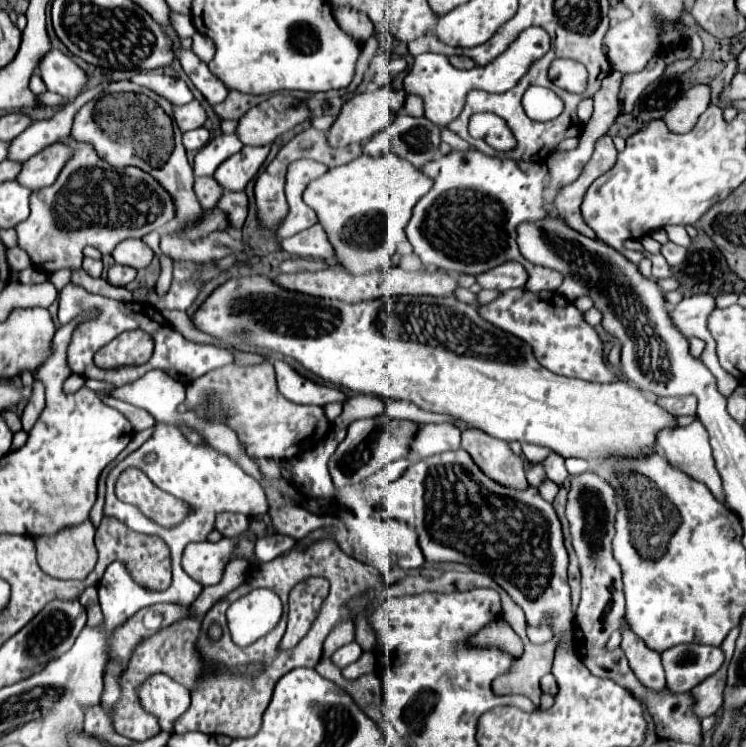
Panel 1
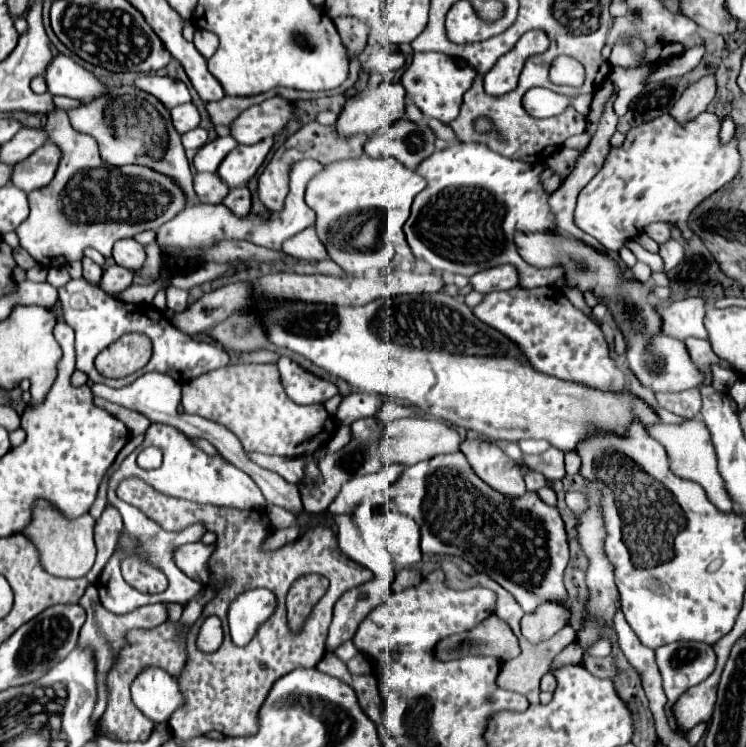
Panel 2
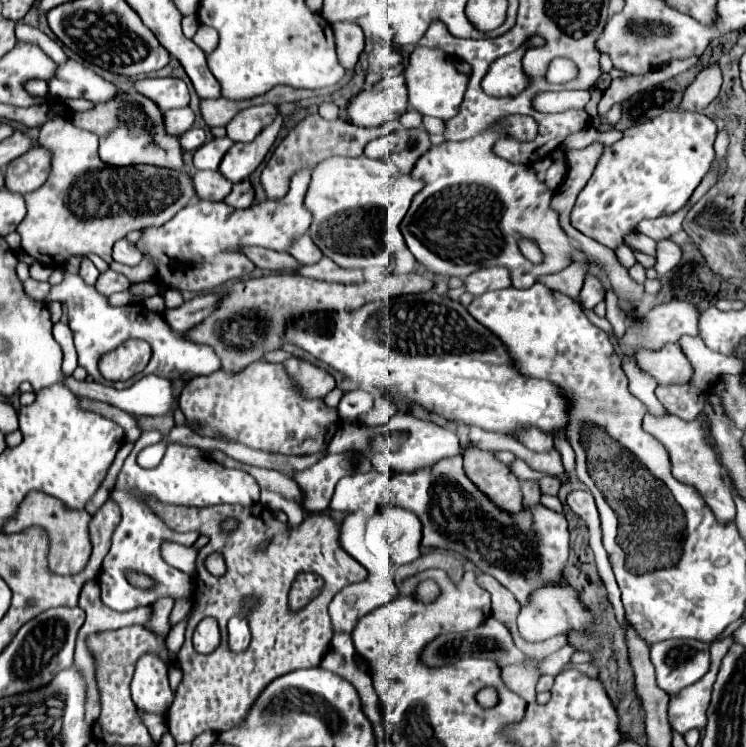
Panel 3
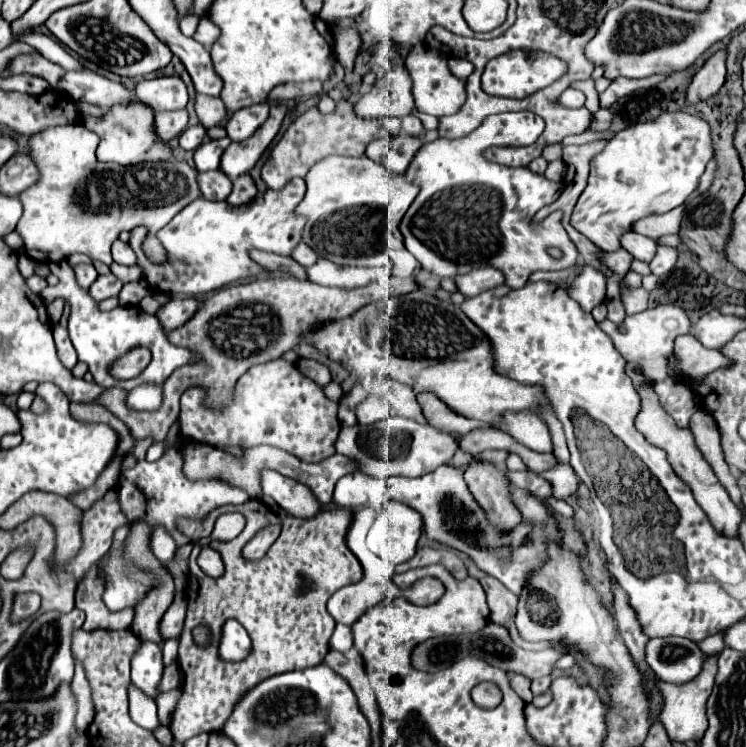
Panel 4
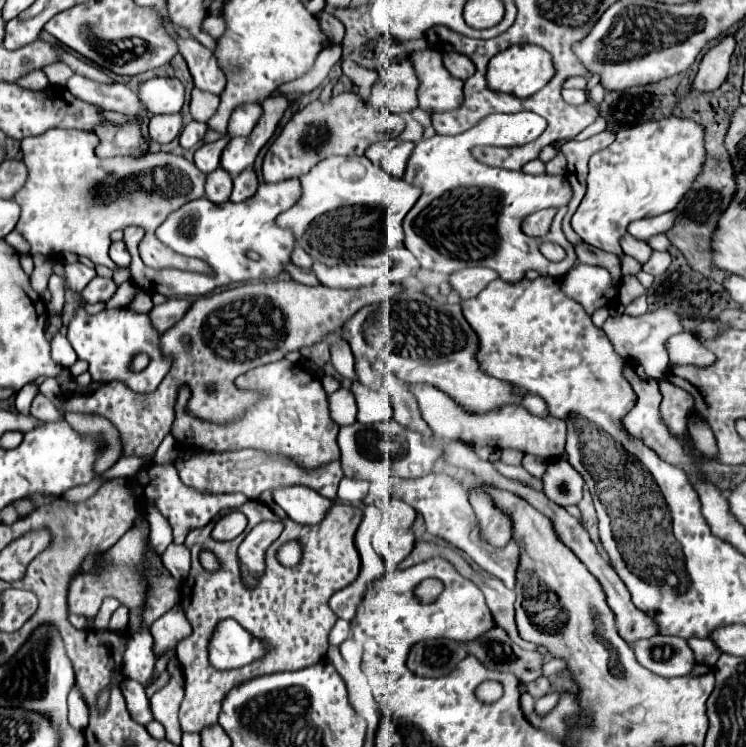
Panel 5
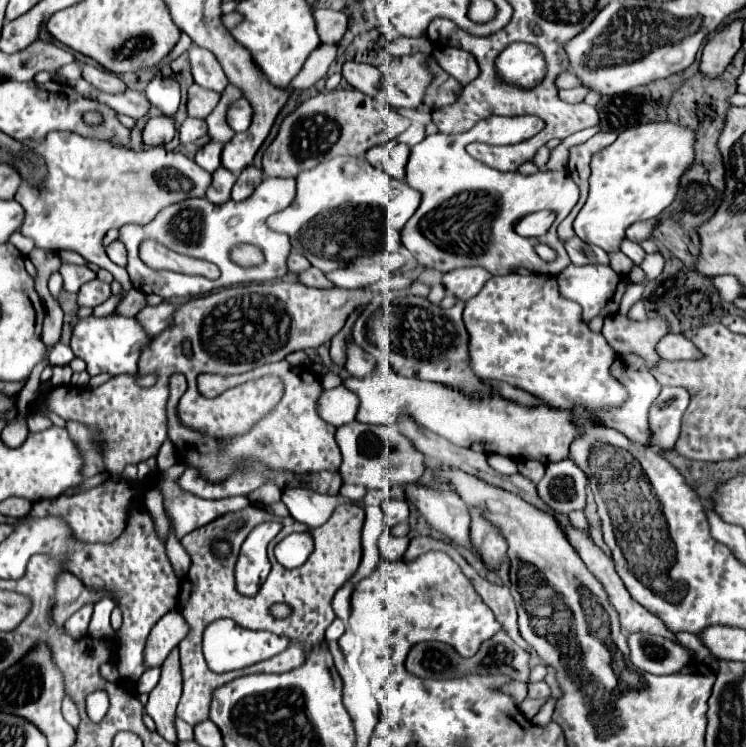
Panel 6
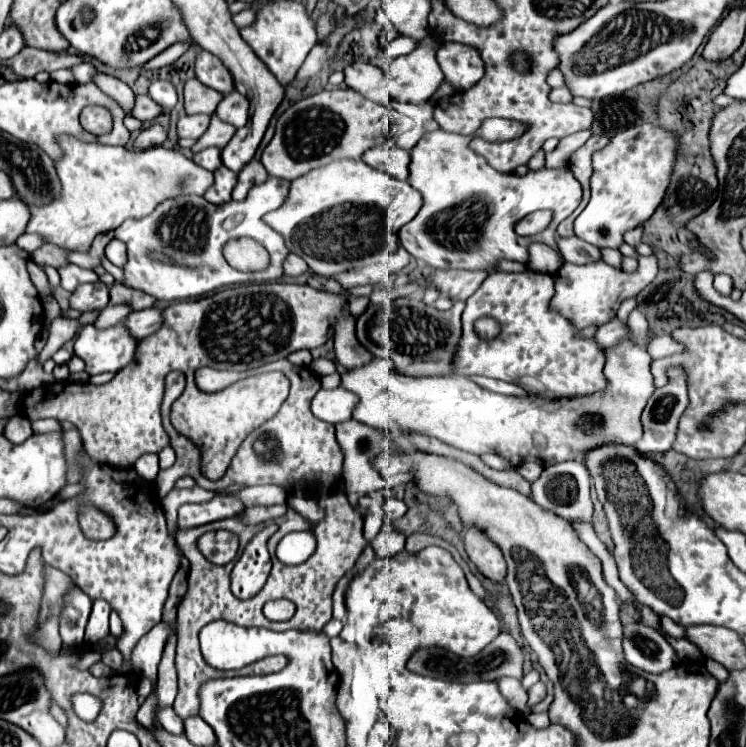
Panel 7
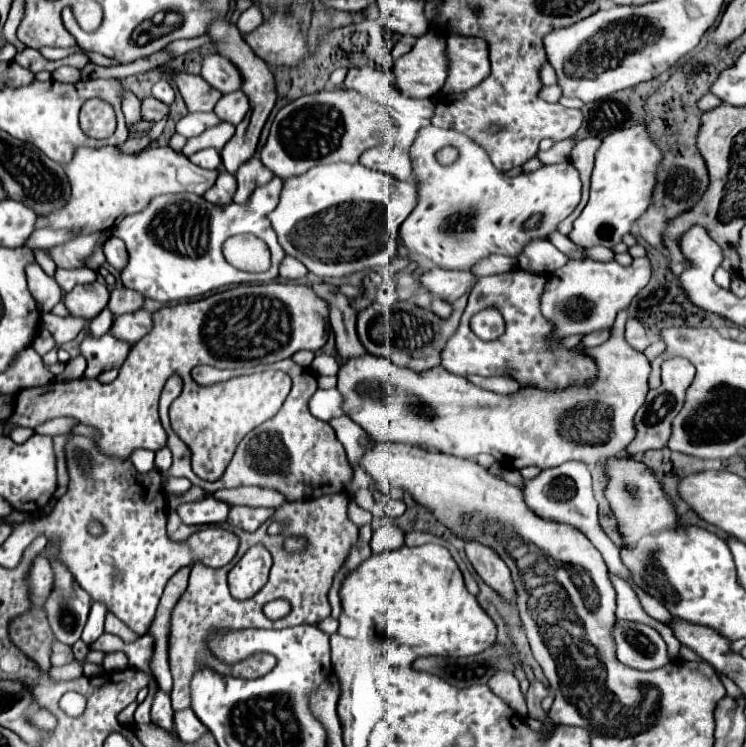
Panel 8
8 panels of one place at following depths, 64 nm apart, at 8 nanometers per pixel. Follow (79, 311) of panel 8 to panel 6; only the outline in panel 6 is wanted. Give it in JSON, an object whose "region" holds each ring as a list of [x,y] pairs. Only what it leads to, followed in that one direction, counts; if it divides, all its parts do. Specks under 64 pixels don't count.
{"region":[[[92,280],[88,284],[84,284],[80,290],[78,290],[78,306],[86,306],[86,308],[94,308],[102,302],[106,302],[110,298],[110,284],[102,282],[102,280]]]}

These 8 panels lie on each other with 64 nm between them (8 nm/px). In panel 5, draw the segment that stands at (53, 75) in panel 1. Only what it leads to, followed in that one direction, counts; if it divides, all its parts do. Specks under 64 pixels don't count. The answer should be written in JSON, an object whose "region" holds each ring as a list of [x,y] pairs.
{"region":[[[74,74],[66,88],[80,100],[96,104],[104,110],[114,110],[114,112],[122,112],[126,116],[136,116],[142,112],[140,106],[140,98],[136,92],[132,92],[128,86],[124,84],[98,84],[90,78],[78,76]]]}

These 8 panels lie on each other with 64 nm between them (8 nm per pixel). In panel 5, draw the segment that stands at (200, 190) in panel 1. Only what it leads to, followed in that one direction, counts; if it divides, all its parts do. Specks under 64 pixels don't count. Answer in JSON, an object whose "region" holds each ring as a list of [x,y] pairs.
{"region":[[[218,168],[212,174],[208,174],[208,178],[206,178],[206,198],[210,202],[224,204],[226,200],[230,200],[230,192],[232,192],[232,176],[224,168]]]}

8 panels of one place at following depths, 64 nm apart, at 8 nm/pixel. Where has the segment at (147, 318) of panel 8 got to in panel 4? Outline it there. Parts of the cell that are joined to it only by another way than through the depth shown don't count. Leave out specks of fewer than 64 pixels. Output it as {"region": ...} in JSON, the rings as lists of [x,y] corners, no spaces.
{"region":[[[172,298],[168,304],[160,306],[156,312],[156,318],[160,318],[160,326],[164,326],[164,330],[176,330],[178,326],[182,326],[186,320],[190,320],[194,316],[194,312],[200,308],[200,302],[196,298]]]}

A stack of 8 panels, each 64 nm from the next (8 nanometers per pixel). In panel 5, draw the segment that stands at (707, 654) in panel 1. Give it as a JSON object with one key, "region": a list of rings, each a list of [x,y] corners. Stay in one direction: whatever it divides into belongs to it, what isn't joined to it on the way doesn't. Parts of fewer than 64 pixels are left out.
{"region":[[[652,636],[632,644],[636,660],[650,672],[674,678],[686,676],[694,668],[694,652],[684,638],[676,636]]]}

